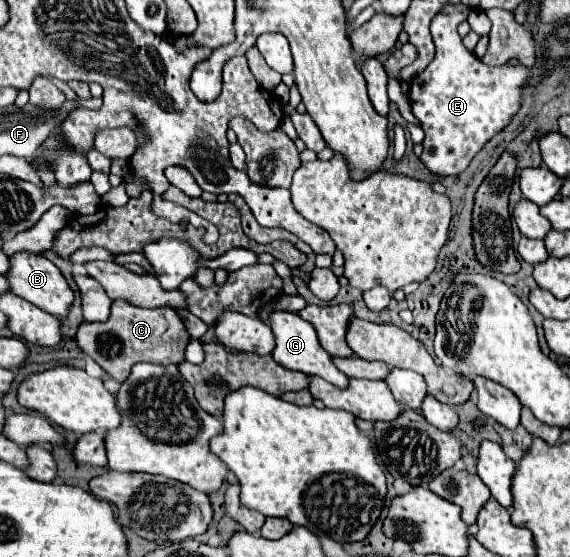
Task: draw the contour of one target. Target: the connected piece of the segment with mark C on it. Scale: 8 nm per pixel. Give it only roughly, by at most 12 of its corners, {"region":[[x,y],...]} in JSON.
{"region":[[113,301],[75,341],[107,375],[179,365],[191,337],[171,307]]}

